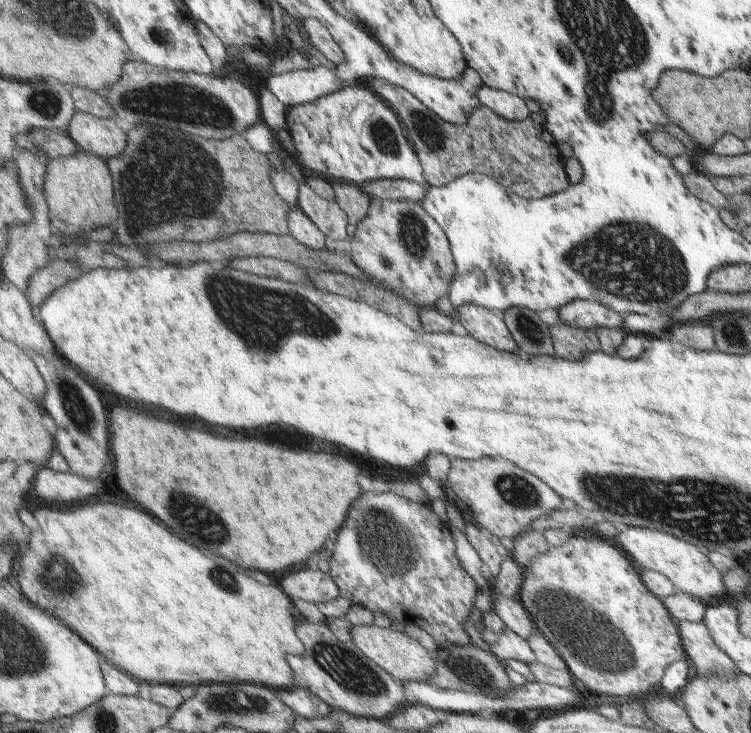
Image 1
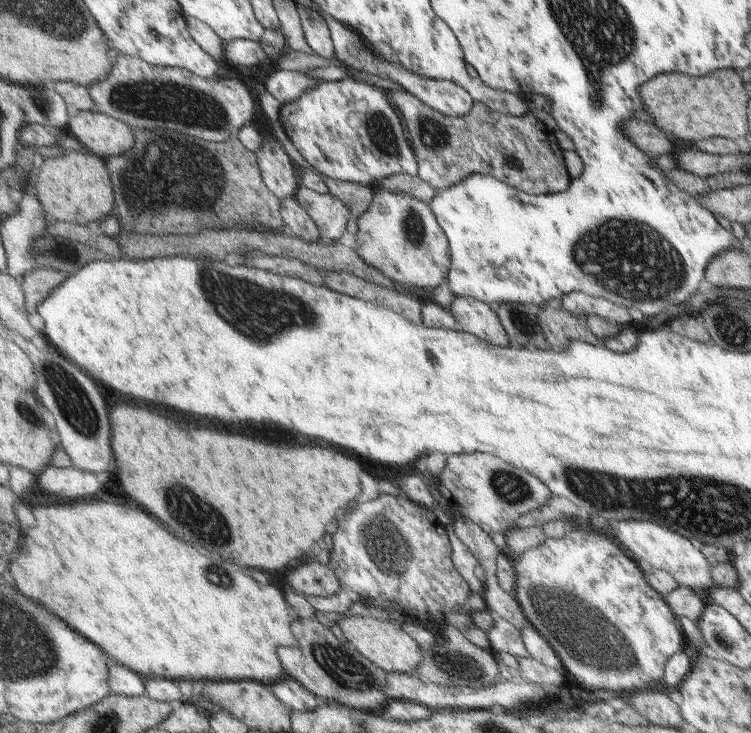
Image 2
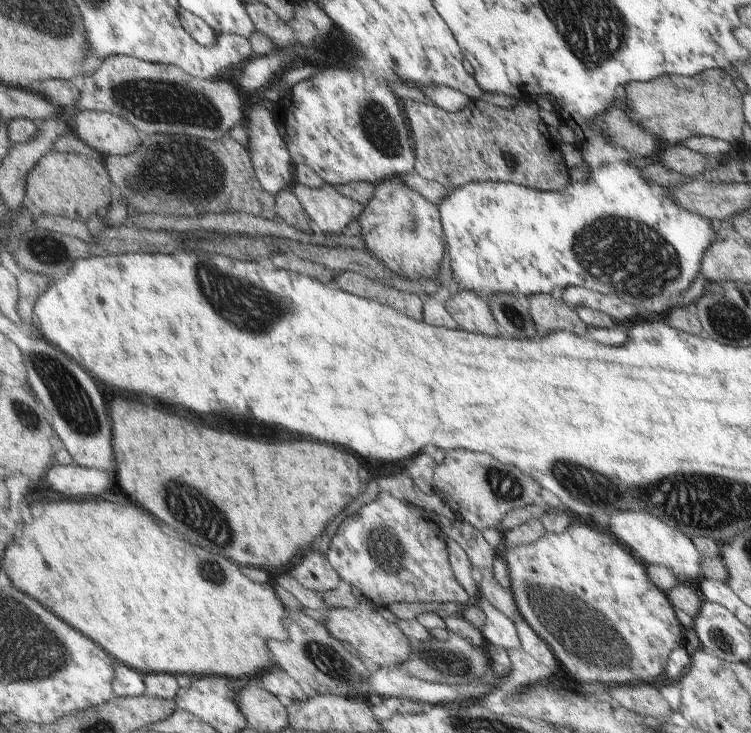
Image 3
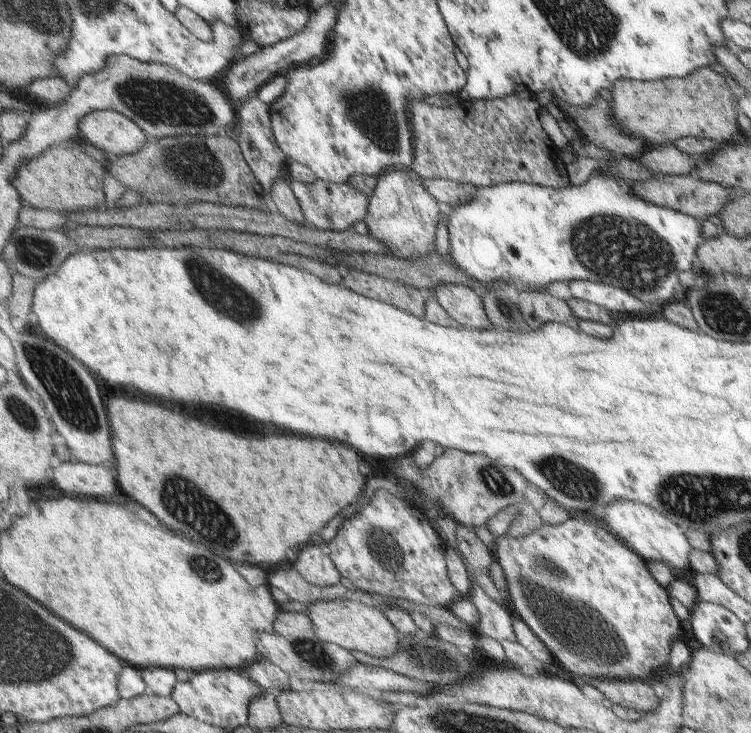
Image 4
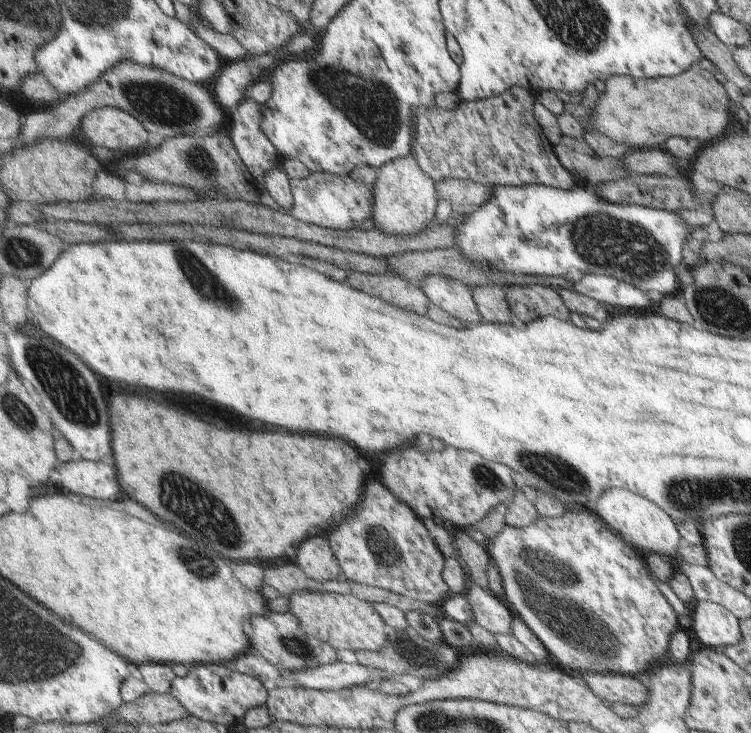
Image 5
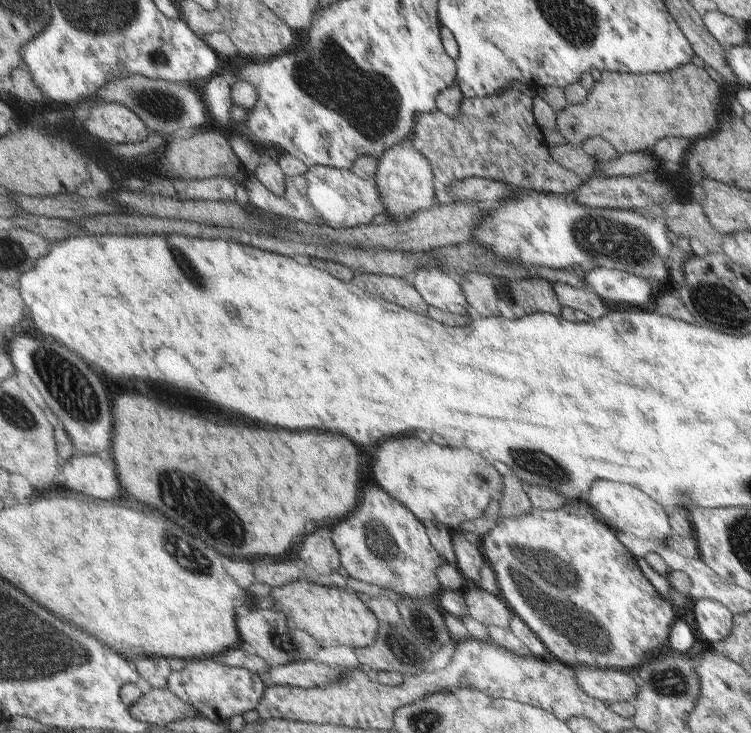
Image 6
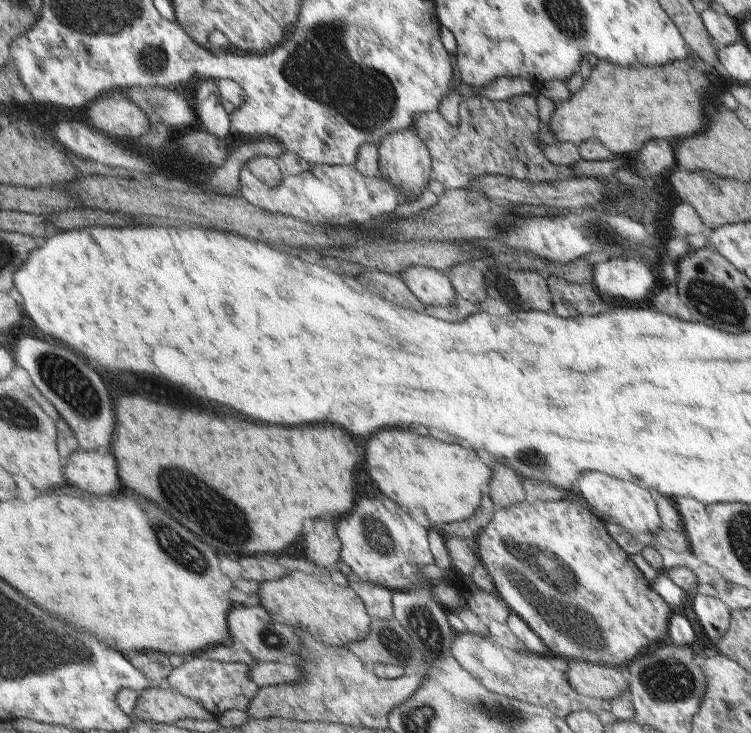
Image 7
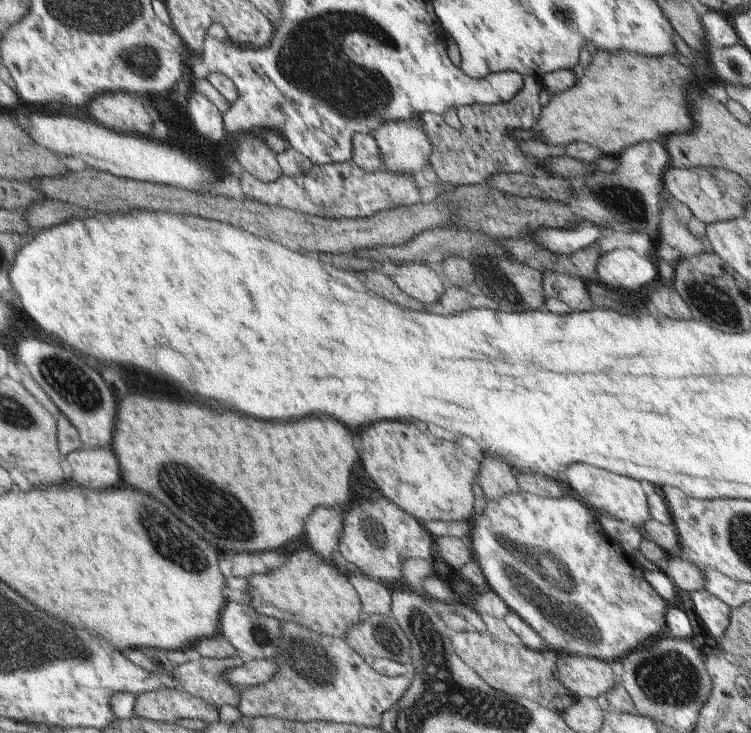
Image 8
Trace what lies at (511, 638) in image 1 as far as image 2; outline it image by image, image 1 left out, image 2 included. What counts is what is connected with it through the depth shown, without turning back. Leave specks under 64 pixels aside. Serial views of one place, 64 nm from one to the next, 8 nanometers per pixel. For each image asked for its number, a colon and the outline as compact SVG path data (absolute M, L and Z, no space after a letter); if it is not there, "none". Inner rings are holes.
2: M491 612L491 628L485 630L487 642L489 642L489 652L497 654L497 652L505 652L515 656L527 656L521 638L519 638L519 630L515 630L513 624L501 620L497 614Z

